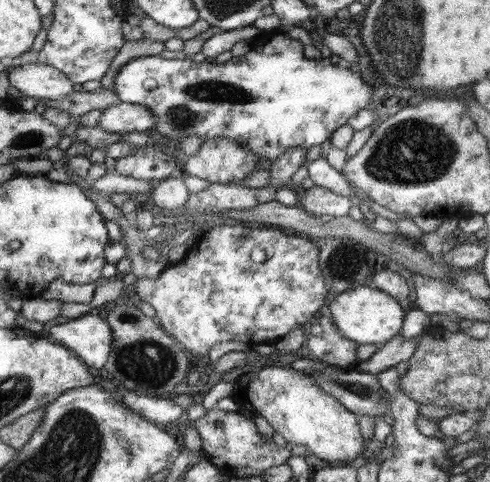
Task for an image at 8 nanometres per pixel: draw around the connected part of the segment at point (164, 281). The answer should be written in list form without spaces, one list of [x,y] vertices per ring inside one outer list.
[[[242,223],[214,225],[178,264],[166,266],[155,279],[136,279],[131,292],[154,308],[161,326],[196,358],[206,356],[214,344],[274,343],[295,328],[304,330],[328,296],[318,268],[318,248],[310,240],[280,228]]]

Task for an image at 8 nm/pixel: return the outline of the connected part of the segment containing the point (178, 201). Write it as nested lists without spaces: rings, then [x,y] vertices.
[[[185,175],[172,176],[156,182],[153,190],[145,199],[148,203],[154,203],[159,208],[174,210],[183,208],[190,196],[188,188],[184,184]]]

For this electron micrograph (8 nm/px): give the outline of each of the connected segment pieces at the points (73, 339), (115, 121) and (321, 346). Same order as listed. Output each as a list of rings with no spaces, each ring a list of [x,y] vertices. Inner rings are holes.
[[[86,314],[59,322],[49,328],[52,340],[69,347],[92,368],[104,368],[113,352],[114,334],[110,322]]]
[[[118,102],[102,111],[97,125],[106,132],[132,134],[150,129],[155,123],[155,116],[140,104]]]
[[[331,313],[323,314],[319,318],[324,333],[320,336],[311,335],[308,339],[310,352],[316,354],[322,363],[337,367],[348,366],[354,362],[357,342],[344,338],[335,327]]]

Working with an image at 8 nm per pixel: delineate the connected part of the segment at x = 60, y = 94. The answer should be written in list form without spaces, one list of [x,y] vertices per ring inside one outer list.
[[[29,63],[13,67],[9,64],[9,80],[22,95],[35,99],[62,100],[74,92],[69,75],[44,63]]]

